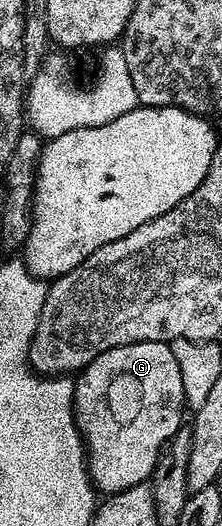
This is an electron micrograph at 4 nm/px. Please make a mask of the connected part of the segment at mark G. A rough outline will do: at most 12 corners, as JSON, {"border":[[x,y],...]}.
{"border":[[170,343],[123,344],[75,378],[94,487],[153,477],[183,425]]}

